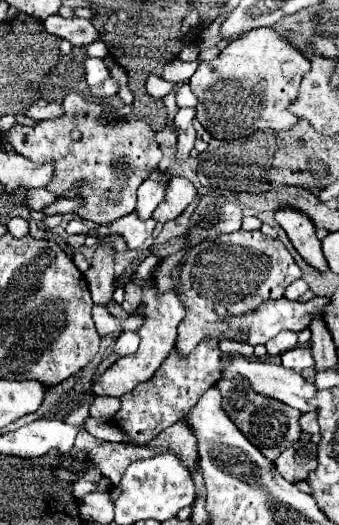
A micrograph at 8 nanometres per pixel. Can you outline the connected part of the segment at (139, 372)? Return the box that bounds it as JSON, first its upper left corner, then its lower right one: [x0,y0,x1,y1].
[90,281,184,397]

